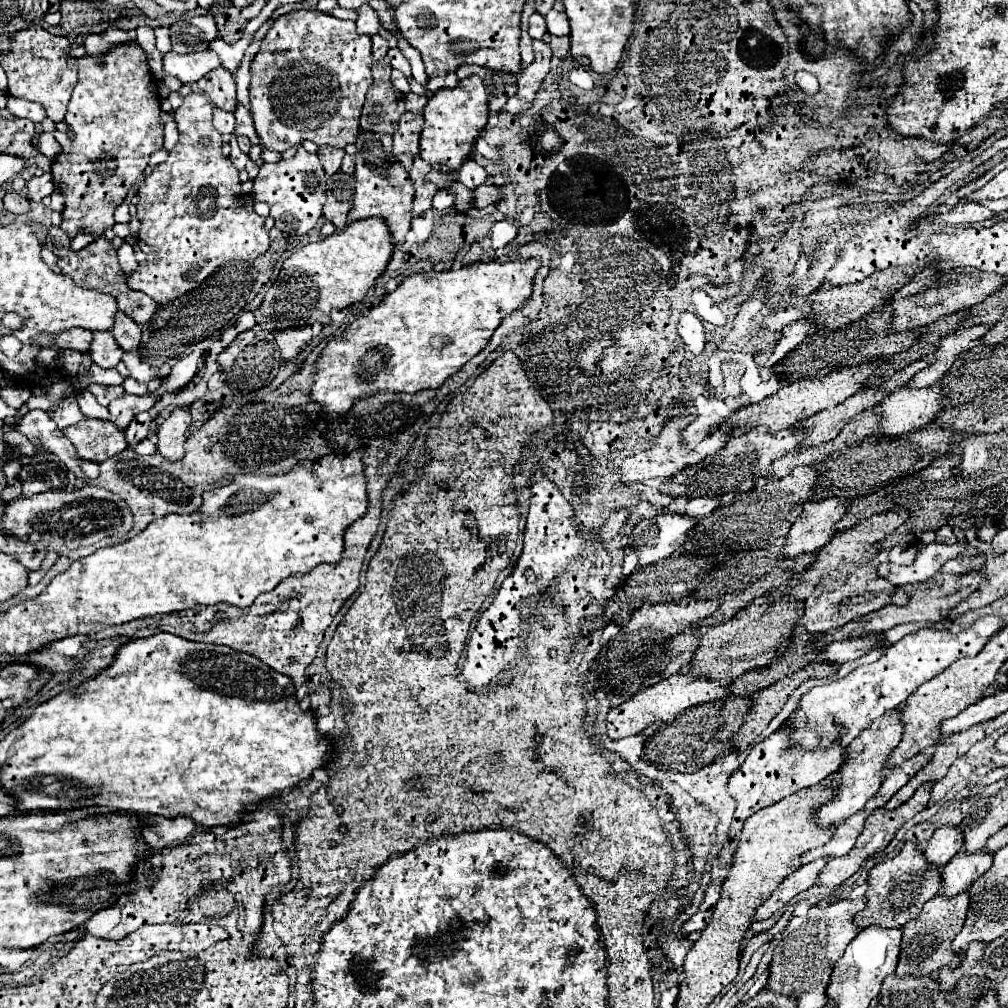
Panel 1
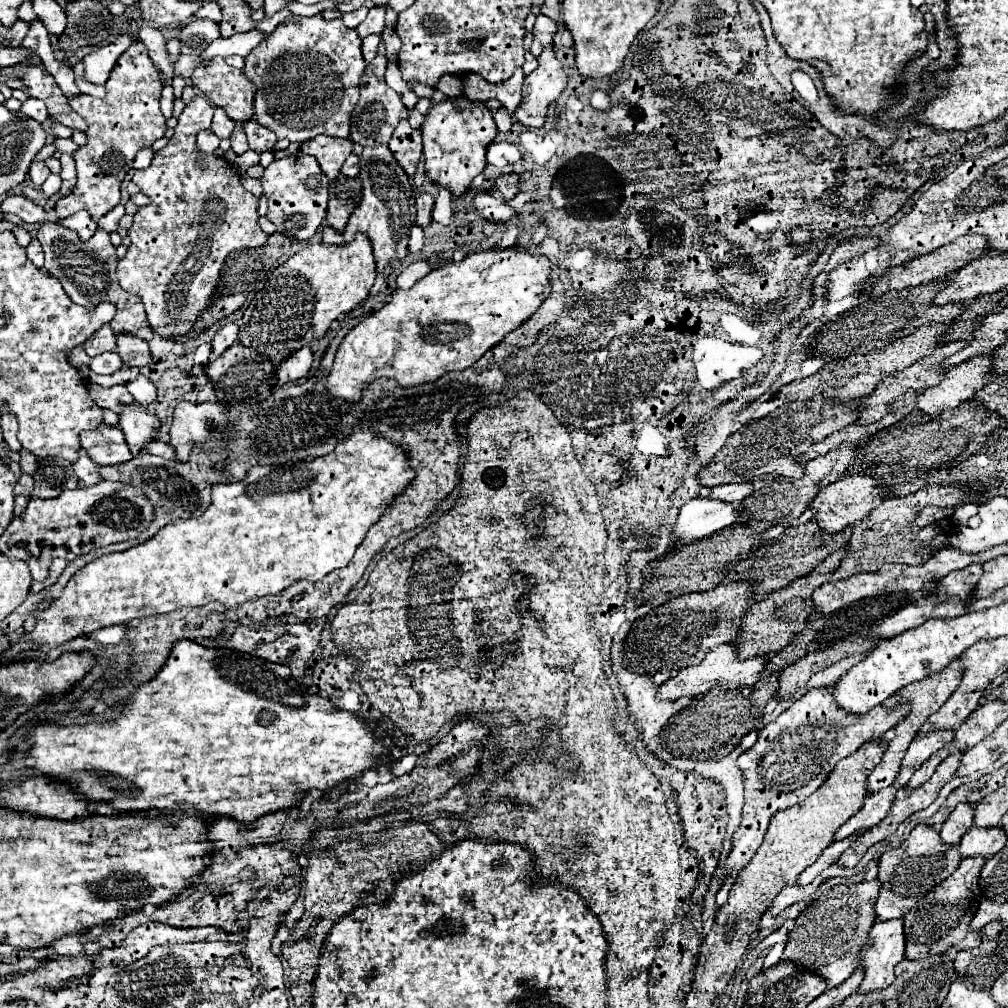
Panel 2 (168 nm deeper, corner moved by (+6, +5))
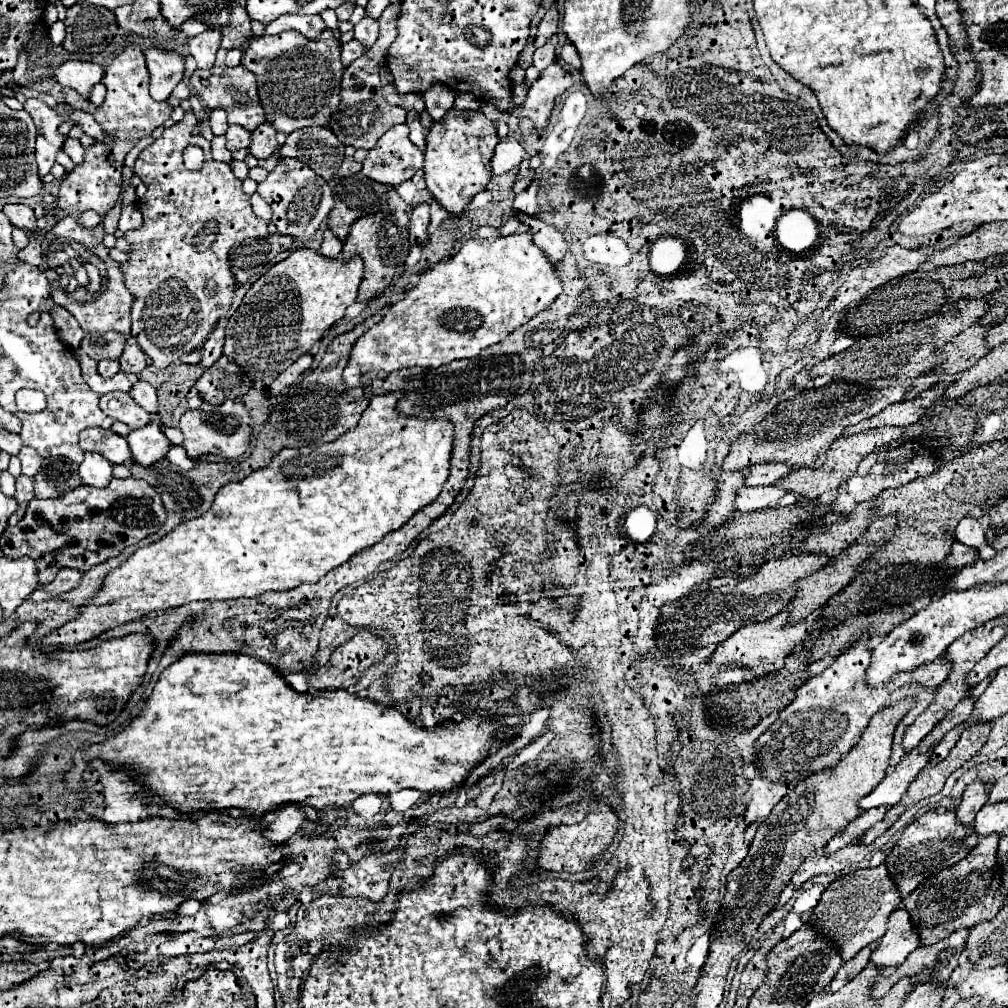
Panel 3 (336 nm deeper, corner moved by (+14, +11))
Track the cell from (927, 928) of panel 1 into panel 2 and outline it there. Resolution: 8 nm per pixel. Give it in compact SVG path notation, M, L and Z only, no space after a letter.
M968 857L962 859L956 871L936 885L926 897L922 897L916 907L904 917L904 937L906 937L906 953L904 957L910 961L926 959L932 955L946 955L946 953L960 953L966 949L974 949L980 945L980 931L970 931L968 923L976 911L980 899L978 889L978 875L984 865L984 857Z

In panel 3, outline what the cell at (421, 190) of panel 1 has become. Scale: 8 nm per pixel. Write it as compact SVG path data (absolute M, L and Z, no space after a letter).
M426 203L418 205L410 217L410 243L424 245L428 241L428 225L430 225L430 209Z

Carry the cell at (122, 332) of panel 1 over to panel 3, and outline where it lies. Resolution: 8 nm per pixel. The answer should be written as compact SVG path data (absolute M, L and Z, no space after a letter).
M128 343L122 357L120 357L120 369L124 373L138 375L146 365L148 363L146 363L146 355L142 353L142 349L136 343Z

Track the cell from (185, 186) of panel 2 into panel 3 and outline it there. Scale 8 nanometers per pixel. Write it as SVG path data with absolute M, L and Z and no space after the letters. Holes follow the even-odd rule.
M192 111L186 117L166 129L160 139L154 139L136 159L134 173L146 183L148 193L138 201L144 215L144 225L138 231L124 233L124 239L132 245L128 263L122 265L126 275L126 287L134 297L132 305L132 337L138 347L152 359L152 365L164 371L176 363L182 355L188 355L204 345L208 335L220 317L226 315L236 291L236 279L230 269L230 249L246 239L268 235L268 223L254 215L250 195L242 191L242 181L234 177L228 163L218 163L210 155L210 143L202 135L194 135L196 115ZM188 145L206 147L206 163L200 171L186 171L182 153Z

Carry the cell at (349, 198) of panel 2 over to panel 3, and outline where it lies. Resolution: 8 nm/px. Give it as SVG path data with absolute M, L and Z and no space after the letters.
M362 173L340 179L338 185L334 185L336 207L328 215L330 231L340 241L346 241L352 221L356 221L368 213L376 213L376 209L386 203L386 193L390 189L394 189L394 187L376 183L368 177L364 177Z

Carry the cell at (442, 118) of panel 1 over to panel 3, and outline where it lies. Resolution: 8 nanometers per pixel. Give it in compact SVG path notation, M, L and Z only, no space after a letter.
M452 109L444 121L436 121L428 131L428 147L424 153L424 173L428 191L450 213L460 215L466 211L472 197L486 189L492 179L492 155L498 145L496 127L482 111Z

